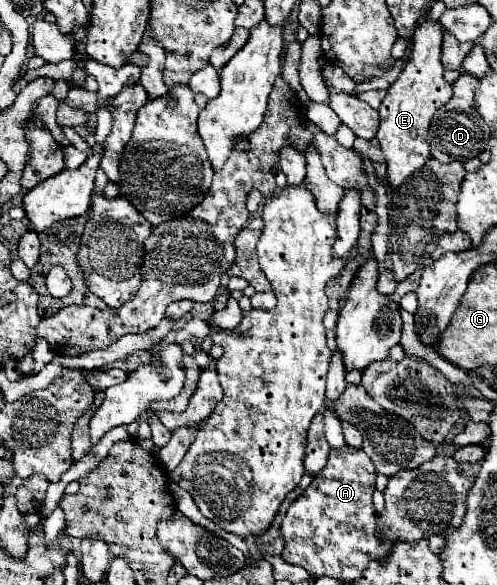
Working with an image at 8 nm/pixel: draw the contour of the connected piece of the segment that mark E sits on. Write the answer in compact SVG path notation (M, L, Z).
M425 17L423 23L415 27L415 35L411 39L411 53L405 59L405 67L397 81L387 89L387 97L381 103L381 125L377 131L377 139L387 159L387 181L391 187L399 187L411 173L415 173L427 163L427 159L431 157L427 143L431 117L435 109L447 103L453 95L451 83L443 77L445 69L441 65L441 37L441 23L429 17Z

